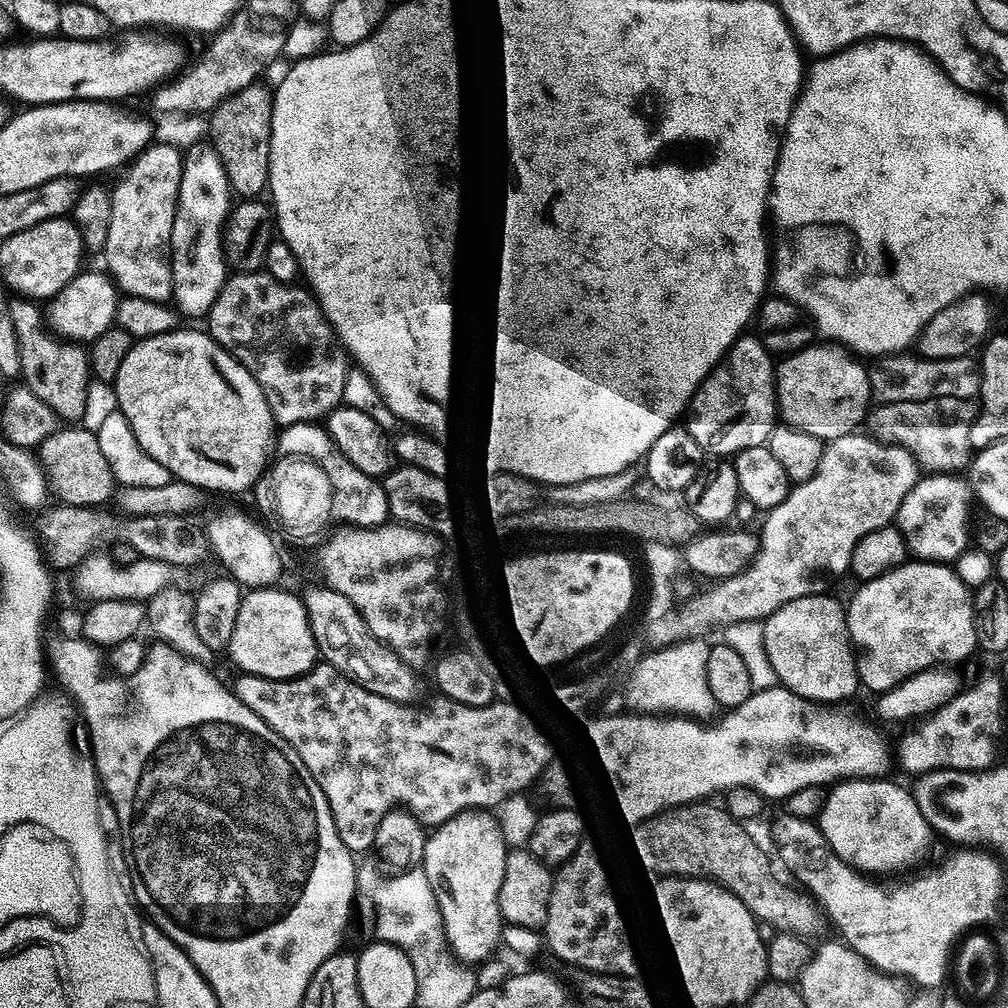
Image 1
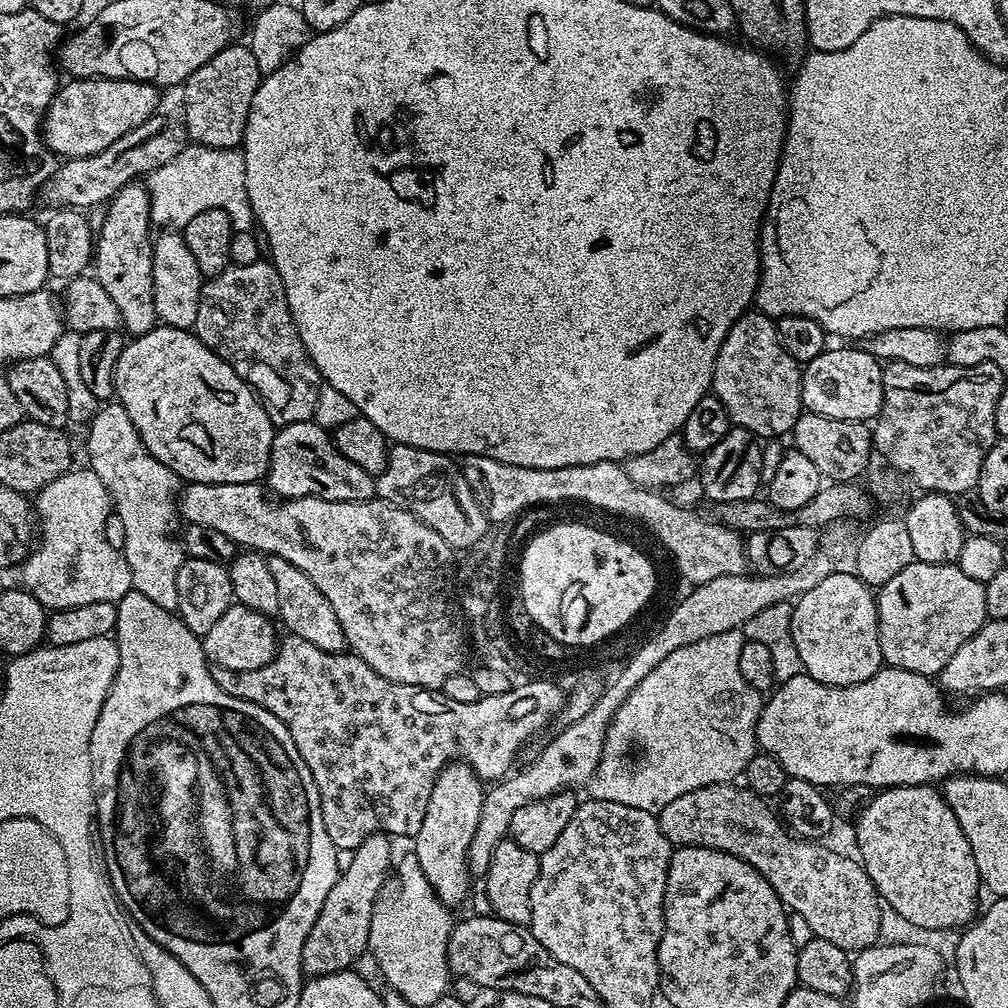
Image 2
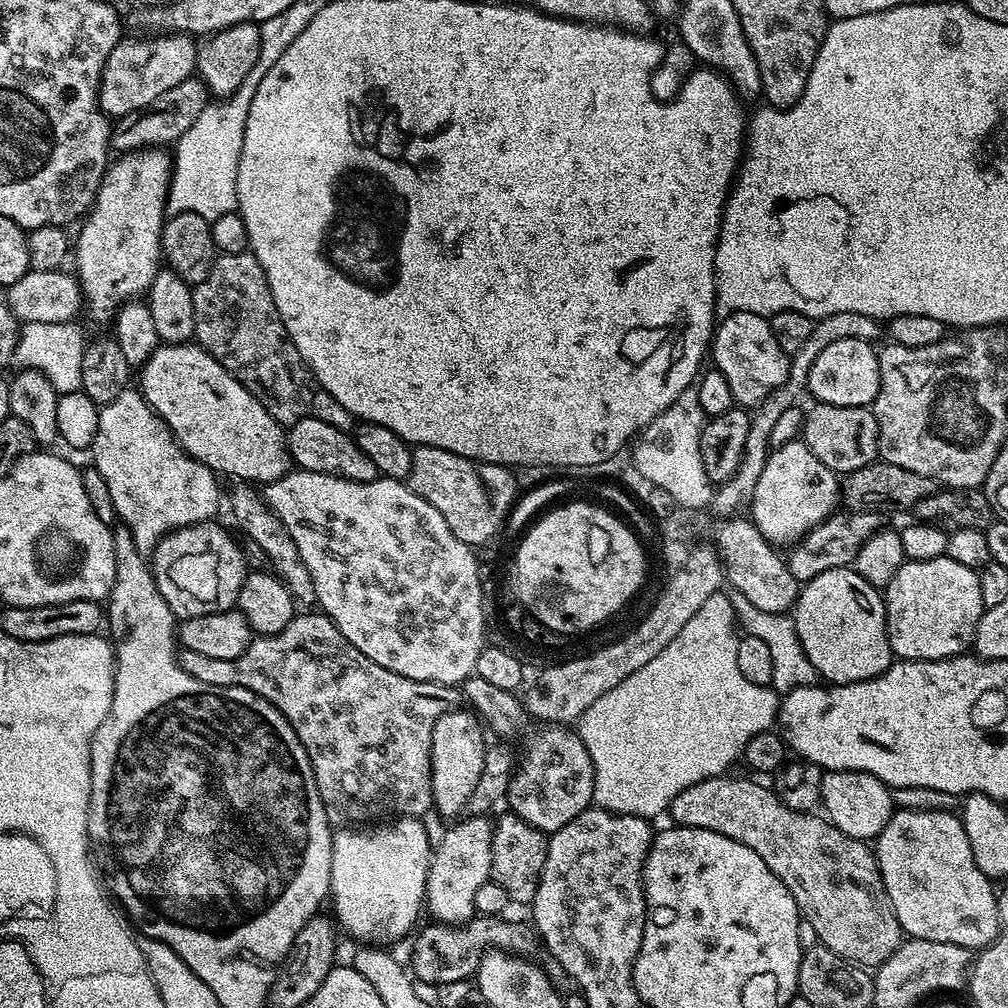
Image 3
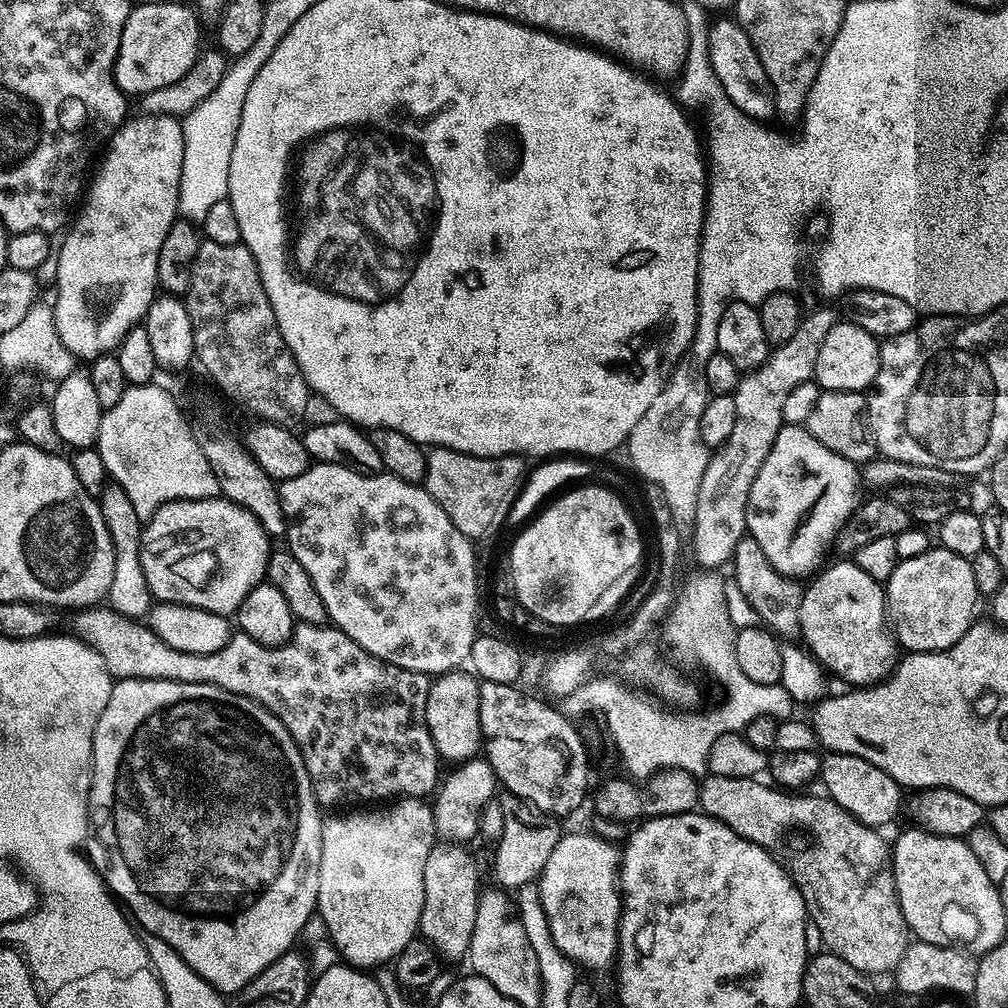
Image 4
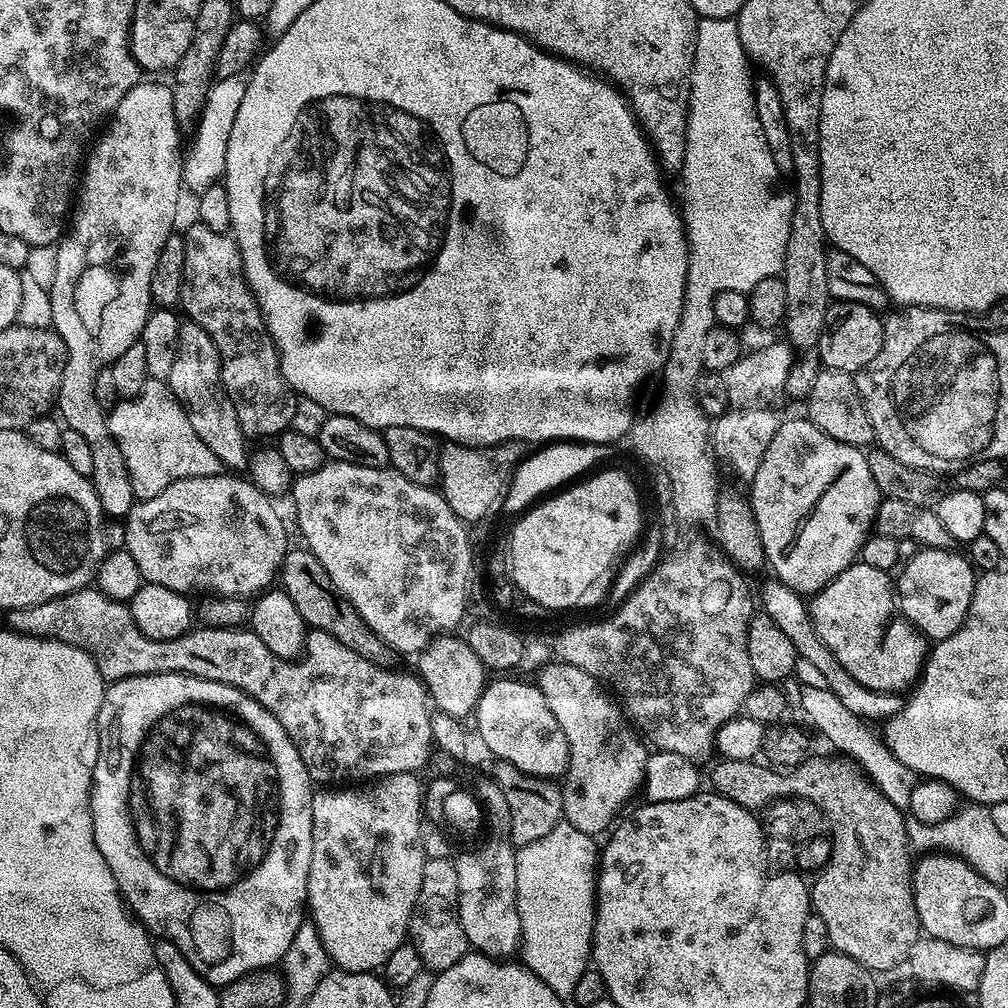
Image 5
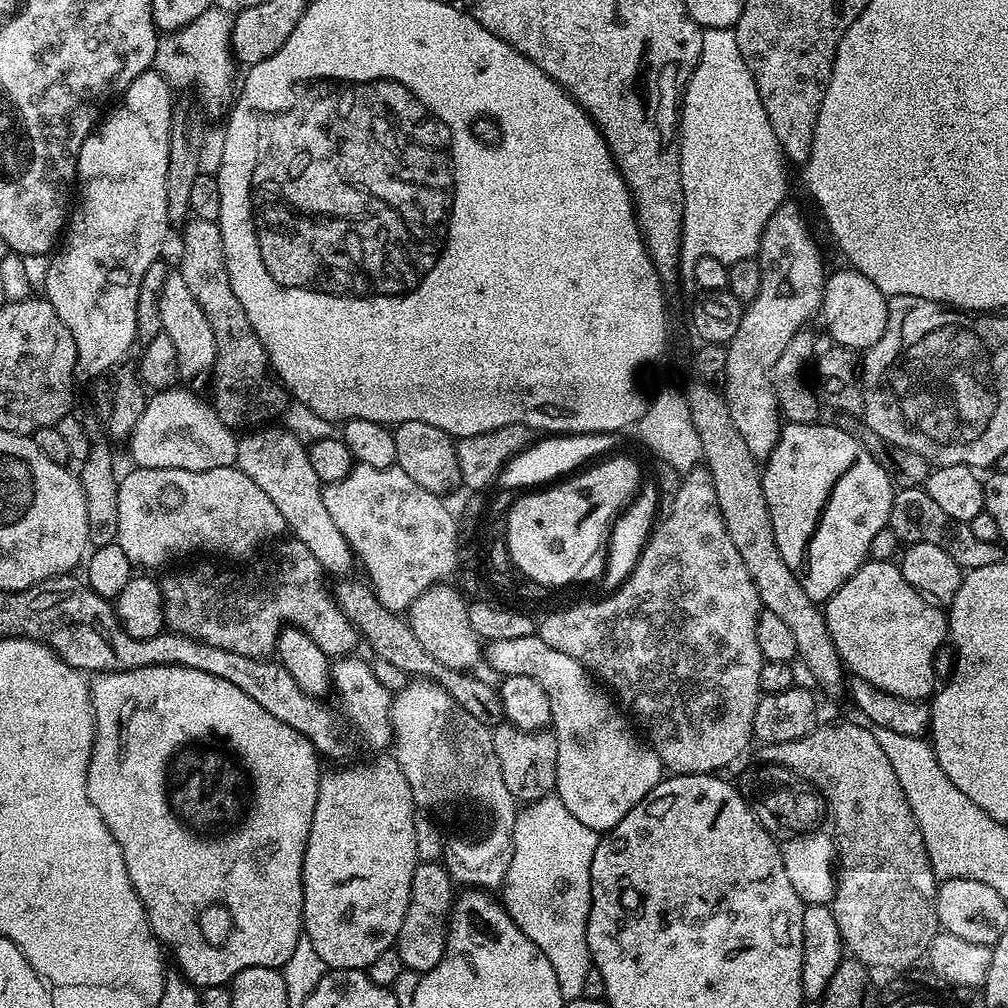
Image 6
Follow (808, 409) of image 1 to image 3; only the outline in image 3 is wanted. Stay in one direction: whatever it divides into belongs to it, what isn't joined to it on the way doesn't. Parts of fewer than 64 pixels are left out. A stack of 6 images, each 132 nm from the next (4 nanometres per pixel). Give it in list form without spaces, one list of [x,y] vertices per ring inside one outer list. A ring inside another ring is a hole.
[[[842,338],[838,342],[830,342],[830,346],[826,346],[818,358],[814,358],[806,388],[816,395],[815,399],[819,403],[830,406],[866,408],[875,405],[880,389],[880,358],[877,349],[869,341],[858,338]]]

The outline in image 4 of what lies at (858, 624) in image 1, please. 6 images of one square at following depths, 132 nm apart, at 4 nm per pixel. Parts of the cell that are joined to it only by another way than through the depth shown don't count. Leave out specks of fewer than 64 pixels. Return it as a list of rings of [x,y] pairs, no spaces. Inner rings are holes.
[[[939,546],[929,547],[928,551],[918,554],[918,558],[900,561],[886,582],[886,616],[897,645],[901,649],[908,648],[904,650],[909,653],[941,652],[954,646],[954,642],[958,642],[958,638],[962,638],[966,630],[977,623],[976,603],[981,603],[981,600],[978,586],[974,586],[971,559]]]

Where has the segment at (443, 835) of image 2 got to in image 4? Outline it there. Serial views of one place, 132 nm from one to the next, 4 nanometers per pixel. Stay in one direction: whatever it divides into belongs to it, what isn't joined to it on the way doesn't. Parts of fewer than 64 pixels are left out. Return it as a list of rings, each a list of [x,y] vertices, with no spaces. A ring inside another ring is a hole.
[[[453,670],[429,683],[426,702],[426,726],[436,744],[436,754],[441,761],[463,762],[473,759],[481,751],[480,735],[480,684],[471,671]]]

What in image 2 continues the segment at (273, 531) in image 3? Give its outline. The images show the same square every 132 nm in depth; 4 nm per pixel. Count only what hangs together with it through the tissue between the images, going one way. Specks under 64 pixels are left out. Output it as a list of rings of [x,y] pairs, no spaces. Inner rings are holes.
[[[268,556],[267,562],[278,590],[279,623],[281,625],[284,623],[291,635],[306,638],[306,642],[318,646],[318,650],[345,651],[346,641],[342,634],[342,626],[338,622],[338,614],[334,614],[334,606],[330,606],[330,602],[326,602],[322,590],[318,590],[318,586],[314,586],[314,582],[310,582],[310,578],[306,578],[306,574],[302,574],[302,570],[298,570],[298,566],[290,566],[290,562],[286,562],[286,558]]]

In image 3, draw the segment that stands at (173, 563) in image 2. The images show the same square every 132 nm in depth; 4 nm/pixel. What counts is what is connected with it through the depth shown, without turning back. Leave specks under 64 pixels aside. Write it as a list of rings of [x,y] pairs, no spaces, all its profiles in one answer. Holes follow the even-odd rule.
[[[129,386],[114,398],[114,402],[100,408],[98,434],[91,448],[98,448],[94,457],[96,468],[104,479],[104,488],[108,491],[108,500],[114,511],[120,515],[119,523],[130,530],[134,546],[143,554],[155,552],[160,539],[169,536],[179,528],[189,528],[191,524],[202,524],[213,519],[220,508],[220,484],[217,473],[188,456],[180,449],[180,443],[172,437],[171,430],[144,400],[144,396],[135,387]]]

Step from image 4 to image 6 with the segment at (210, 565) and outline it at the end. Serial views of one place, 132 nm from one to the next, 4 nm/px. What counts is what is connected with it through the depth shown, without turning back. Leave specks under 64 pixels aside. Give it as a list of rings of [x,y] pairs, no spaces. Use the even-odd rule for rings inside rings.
[[[237,466],[201,472],[138,467],[133,467],[131,471],[125,476],[123,474],[118,483],[118,532],[115,544],[120,547],[129,565],[137,569],[160,568],[191,552],[209,552],[212,556],[229,556],[236,560],[239,556],[250,555],[259,544],[272,539],[275,541],[280,538],[275,536],[286,532],[284,518],[269,495]]]

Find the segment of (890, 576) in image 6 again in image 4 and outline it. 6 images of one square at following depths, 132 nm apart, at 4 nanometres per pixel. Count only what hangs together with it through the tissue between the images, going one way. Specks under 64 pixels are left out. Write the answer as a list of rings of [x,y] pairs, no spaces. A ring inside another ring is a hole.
[[[851,559],[830,564],[811,581],[812,585],[804,588],[800,611],[802,638],[808,642],[812,656],[832,676],[841,676],[848,683],[845,685],[879,684],[892,675],[898,663],[898,645],[886,619],[885,585],[870,578]]]

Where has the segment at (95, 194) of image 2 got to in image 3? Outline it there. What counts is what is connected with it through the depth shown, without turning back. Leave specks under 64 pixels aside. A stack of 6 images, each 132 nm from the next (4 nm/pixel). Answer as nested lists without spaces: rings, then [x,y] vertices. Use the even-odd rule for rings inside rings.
[[[193,78],[186,82],[178,82],[178,86],[170,86],[166,94],[158,94],[158,98],[154,98],[150,107],[142,108],[128,116],[121,116],[115,121],[110,141],[111,151],[116,154],[127,154],[145,148],[175,145],[176,141],[182,138],[182,134],[186,134],[186,130],[194,126],[194,118],[202,114],[202,110],[209,102],[210,93],[201,79]]]

